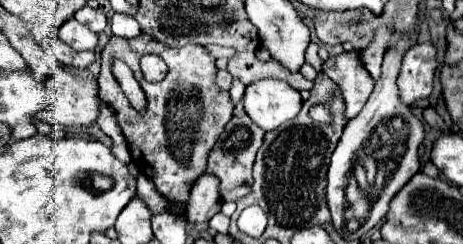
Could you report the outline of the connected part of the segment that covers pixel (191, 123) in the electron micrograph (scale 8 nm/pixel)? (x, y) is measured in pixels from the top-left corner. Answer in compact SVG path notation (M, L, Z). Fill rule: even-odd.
M148 34L136 38L116 38L112 36L106 48L102 50L102 72L98 78L100 98L104 98L116 110L118 124L128 140L132 162L136 168L148 176L158 192L166 196L170 208L176 216L182 216L186 210L186 200L192 188L192 182L206 172L206 162L212 146L222 134L224 126L232 118L230 94L220 92L214 84L214 58L204 50L204 46L188 44L184 48L162 46L158 40ZM144 54L158 54L168 64L168 74L162 82L146 82L140 72L140 58ZM122 60L134 72L134 78L140 82L140 88L146 94L146 108L136 110L126 94L122 92L118 80L112 74L112 62Z

